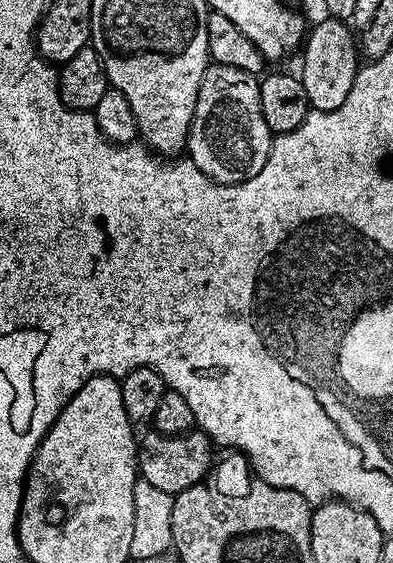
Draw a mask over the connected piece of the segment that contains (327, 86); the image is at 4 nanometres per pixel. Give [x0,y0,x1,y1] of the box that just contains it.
[299,20,359,111]

